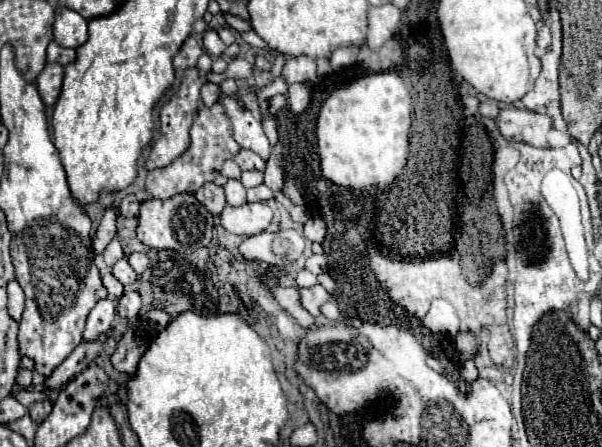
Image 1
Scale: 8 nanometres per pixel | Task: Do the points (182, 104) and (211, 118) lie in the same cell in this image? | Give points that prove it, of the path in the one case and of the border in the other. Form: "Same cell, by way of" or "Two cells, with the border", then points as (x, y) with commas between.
Two cells, with the border (174, 161), (189, 148), (192, 124), (195, 122), (195, 117), (199, 113), (200, 108), (204, 106)

